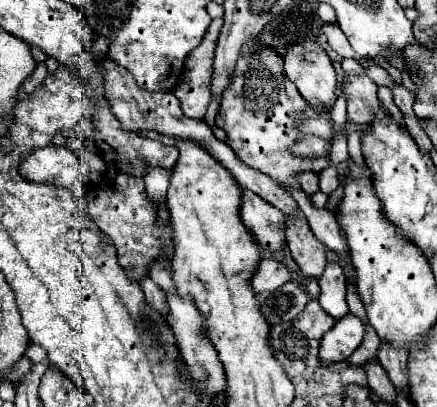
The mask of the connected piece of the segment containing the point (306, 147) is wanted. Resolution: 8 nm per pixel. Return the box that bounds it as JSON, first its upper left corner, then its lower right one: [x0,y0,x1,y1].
[291,136,331,156]

